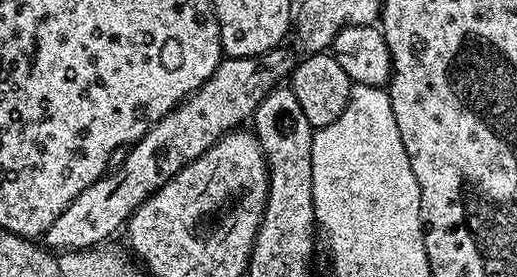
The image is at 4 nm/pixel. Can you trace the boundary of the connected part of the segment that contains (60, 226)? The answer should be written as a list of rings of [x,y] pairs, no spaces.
[[[275,47],[257,58],[224,57],[213,76],[201,88],[183,99],[128,149],[118,169],[104,173],[93,185],[78,194],[43,235],[44,243],[57,252],[94,249],[106,243],[110,234],[117,229],[120,231],[134,210],[150,194],[162,188],[181,167],[203,155],[226,133],[246,123],[243,121],[254,117],[264,96],[286,81],[294,69],[294,59],[287,58],[284,48]]]

